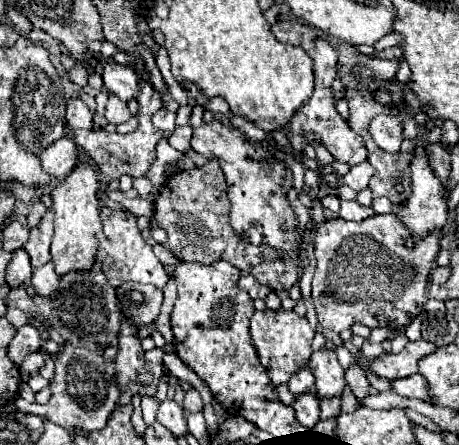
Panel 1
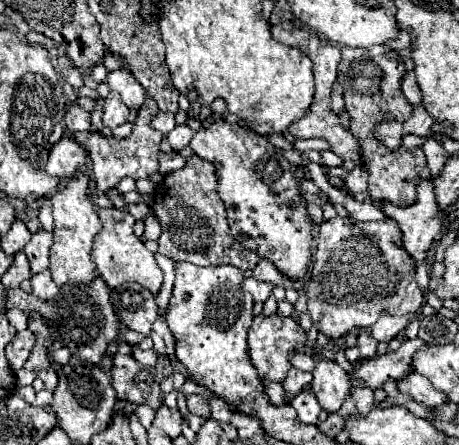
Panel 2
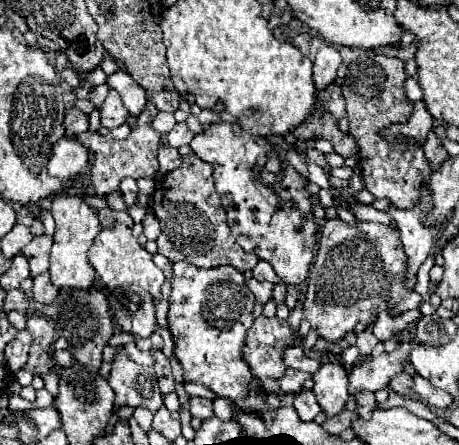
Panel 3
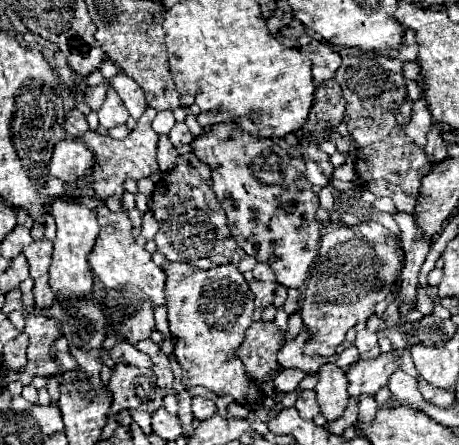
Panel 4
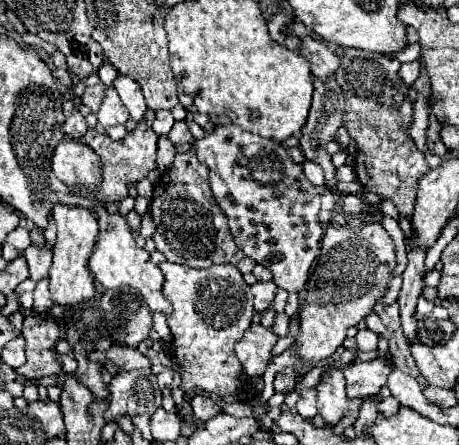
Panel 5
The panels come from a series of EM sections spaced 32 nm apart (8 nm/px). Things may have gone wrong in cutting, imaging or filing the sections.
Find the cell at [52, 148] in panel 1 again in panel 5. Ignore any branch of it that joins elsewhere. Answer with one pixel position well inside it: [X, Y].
[78, 166]

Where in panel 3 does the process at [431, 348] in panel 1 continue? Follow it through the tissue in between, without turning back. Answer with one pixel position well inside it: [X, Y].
[371, 374]

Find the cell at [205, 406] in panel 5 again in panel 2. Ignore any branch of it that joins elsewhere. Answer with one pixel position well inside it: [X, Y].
[196, 404]

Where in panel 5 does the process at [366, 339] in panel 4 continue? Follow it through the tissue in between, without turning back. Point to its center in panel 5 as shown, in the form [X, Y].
[366, 341]

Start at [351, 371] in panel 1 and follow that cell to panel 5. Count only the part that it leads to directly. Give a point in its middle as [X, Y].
[368, 413]

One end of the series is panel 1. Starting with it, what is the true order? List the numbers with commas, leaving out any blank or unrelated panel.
1, 2, 3, 4, 5

